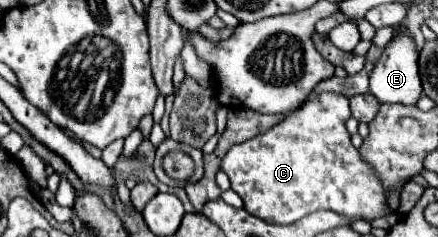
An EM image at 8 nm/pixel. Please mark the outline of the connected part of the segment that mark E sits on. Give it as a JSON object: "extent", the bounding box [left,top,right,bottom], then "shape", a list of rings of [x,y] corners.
{"extent":[370,27,422,105],"shape":[[[396,27],[392,39],[384,47],[374,71],[370,73],[370,91],[380,103],[402,103],[402,105],[416,105],[418,97],[422,95],[420,75],[418,75],[418,49],[414,37],[408,33],[406,27]]]}

